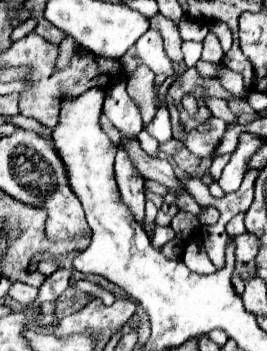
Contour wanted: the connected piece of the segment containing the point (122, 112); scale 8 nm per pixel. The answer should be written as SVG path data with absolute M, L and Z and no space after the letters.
M124 80L114 88L108 88L108 94L104 100L104 114L124 138L136 138L144 128L140 110L134 104L134 100L128 96Z

